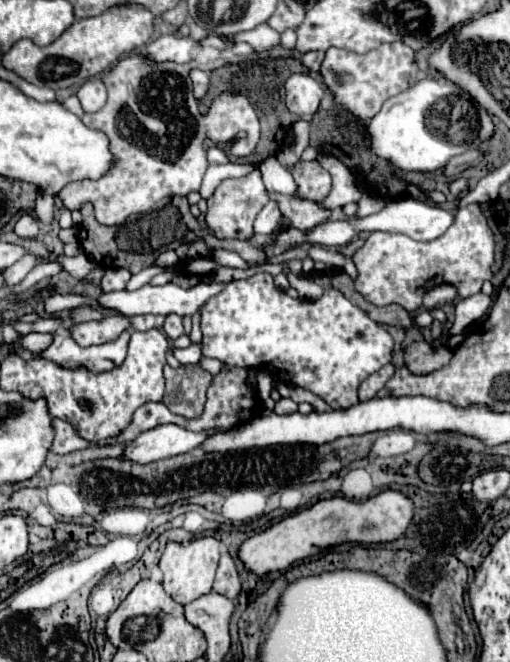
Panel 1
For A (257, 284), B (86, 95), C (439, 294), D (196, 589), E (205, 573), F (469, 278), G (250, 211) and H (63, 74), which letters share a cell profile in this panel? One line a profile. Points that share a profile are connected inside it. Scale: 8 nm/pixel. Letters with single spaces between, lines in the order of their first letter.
A
B
C
D E
F
G
H

